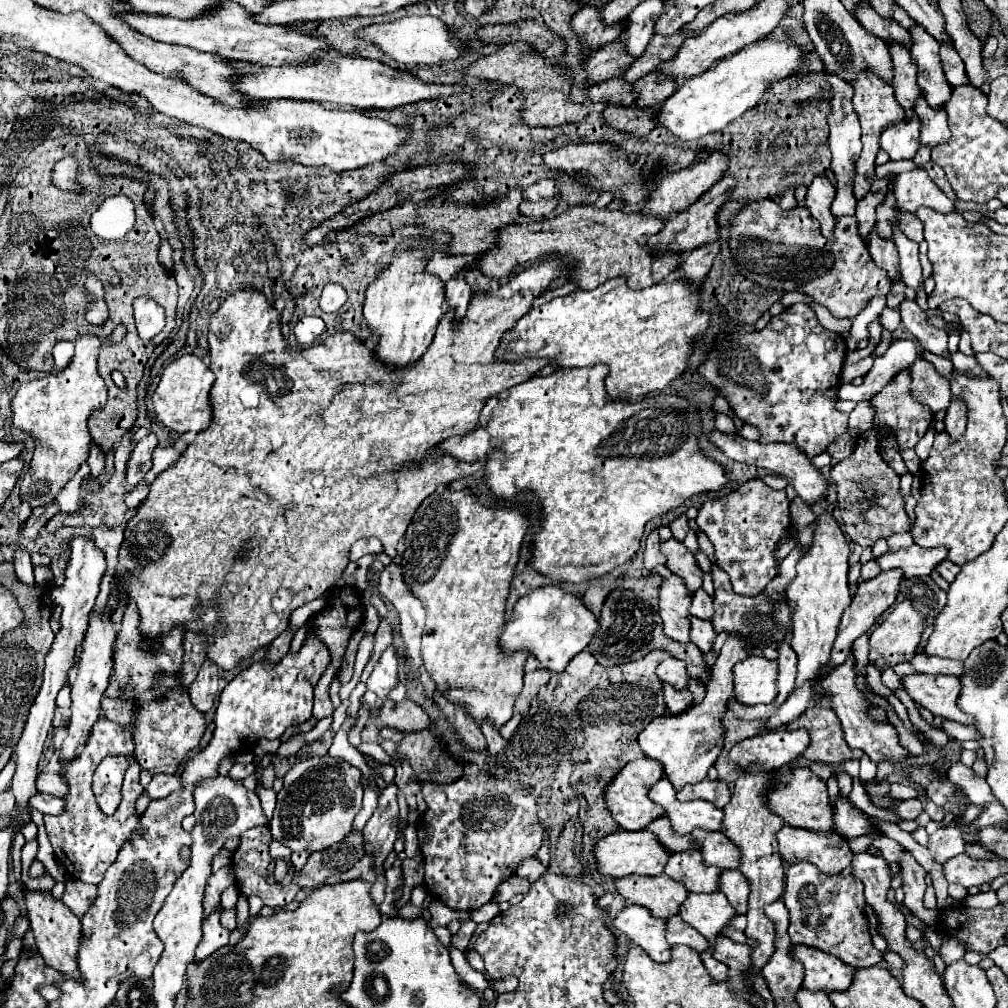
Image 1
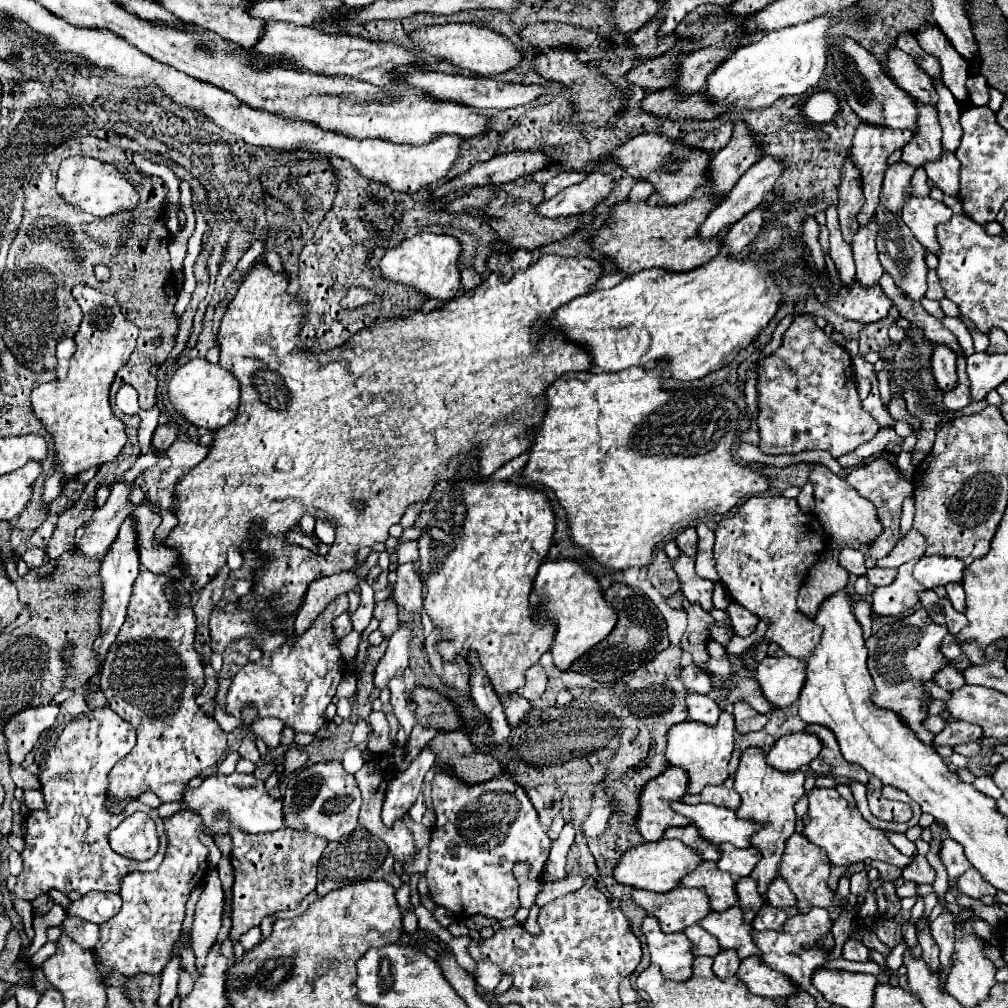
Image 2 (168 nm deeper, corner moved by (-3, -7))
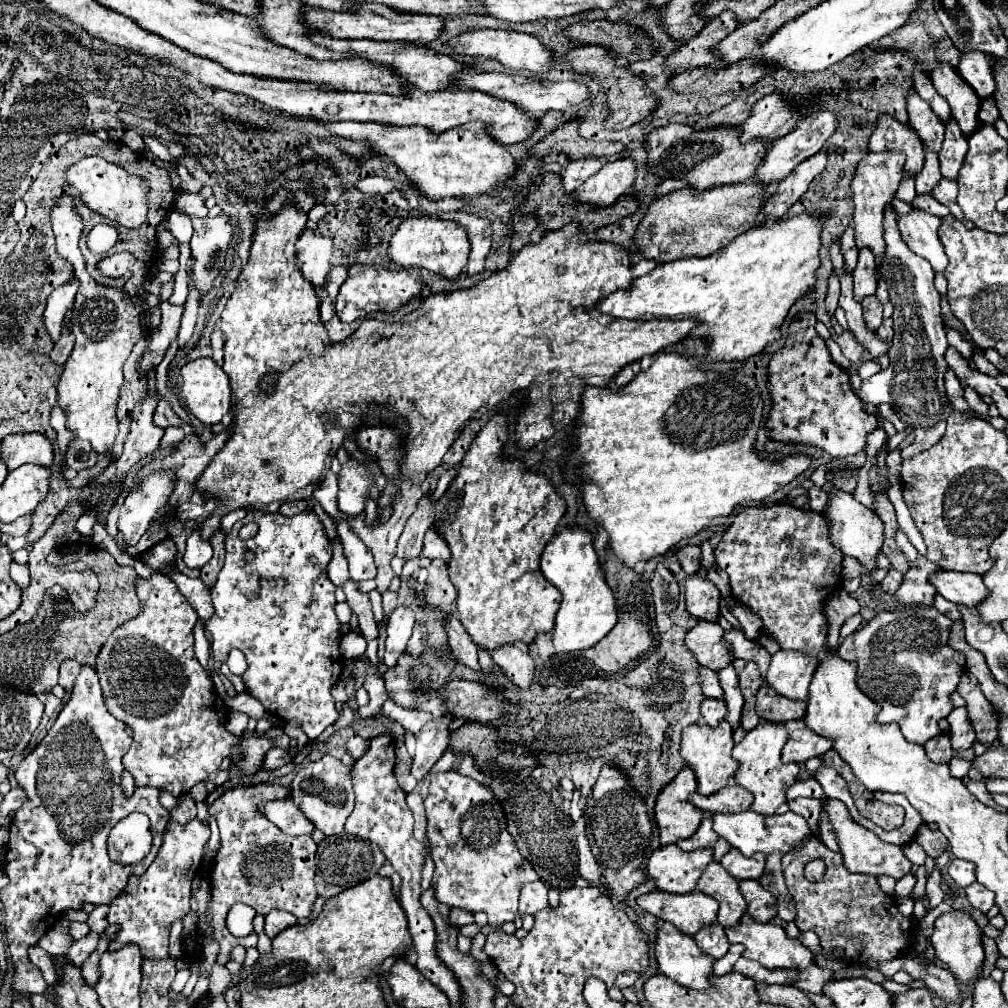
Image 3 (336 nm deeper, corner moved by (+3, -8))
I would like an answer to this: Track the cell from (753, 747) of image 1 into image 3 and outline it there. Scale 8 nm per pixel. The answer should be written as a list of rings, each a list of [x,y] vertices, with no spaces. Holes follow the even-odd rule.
[[[800,729],[790,733],[782,749],[782,763],[806,763],[812,757],[824,755],[828,749],[832,749],[830,739],[822,739],[810,729]]]

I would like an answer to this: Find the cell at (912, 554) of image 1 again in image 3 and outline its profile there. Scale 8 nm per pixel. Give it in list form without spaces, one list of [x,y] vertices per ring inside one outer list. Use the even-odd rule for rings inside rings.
[[[936,571],[930,575],[930,583],[936,591],[948,601],[962,605],[978,605],[986,595],[986,585],[976,573],[958,573],[958,571]]]

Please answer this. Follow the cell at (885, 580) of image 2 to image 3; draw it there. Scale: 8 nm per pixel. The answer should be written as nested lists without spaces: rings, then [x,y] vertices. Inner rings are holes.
[[[890,569],[888,571],[888,575],[882,579],[882,583],[880,583],[880,587],[882,587],[882,591],[884,593],[894,593],[896,589],[898,589],[898,585],[902,583],[902,573],[898,573],[896,569]]]

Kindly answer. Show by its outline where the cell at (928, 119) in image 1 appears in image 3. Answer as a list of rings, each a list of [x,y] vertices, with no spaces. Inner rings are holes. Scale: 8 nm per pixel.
[[[942,177],[942,179],[936,183],[936,187],[932,189],[932,197],[938,199],[940,203],[944,203],[944,205],[950,209],[950,213],[954,213],[956,219],[960,219],[966,227],[970,227],[970,225],[968,225],[968,219],[964,217],[964,213],[962,213],[962,209],[960,209],[960,205],[956,203],[956,197],[958,197],[956,181]]]

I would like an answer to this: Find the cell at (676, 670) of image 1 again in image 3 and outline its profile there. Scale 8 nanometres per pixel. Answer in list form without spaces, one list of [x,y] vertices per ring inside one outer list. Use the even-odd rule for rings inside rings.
[[[698,667],[698,675],[700,675],[702,693],[706,697],[712,697],[712,699],[722,699],[722,687],[720,687],[714,671],[710,671],[706,667]]]

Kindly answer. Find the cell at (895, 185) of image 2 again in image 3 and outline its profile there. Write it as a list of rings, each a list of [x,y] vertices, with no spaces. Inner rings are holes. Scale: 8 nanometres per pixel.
[[[886,203],[884,207],[884,239],[886,251],[876,273],[886,283],[890,301],[894,305],[894,341],[888,351],[890,365],[874,377],[864,379],[856,395],[864,403],[888,403],[906,423],[908,431],[914,435],[912,445],[902,449],[902,457],[906,459],[938,443],[946,431],[946,419],[952,413],[944,391],[944,373],[948,367],[944,353],[948,349],[948,341],[940,317],[940,293],[934,287],[934,269],[930,263],[926,263],[926,259],[912,253],[912,249],[900,237],[892,203]]]

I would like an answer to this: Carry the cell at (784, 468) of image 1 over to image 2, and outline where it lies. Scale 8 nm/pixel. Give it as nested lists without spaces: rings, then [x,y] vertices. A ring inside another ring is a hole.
[[[816,464],[812,474],[810,474],[810,484],[814,486],[814,498],[816,498],[814,514],[820,520],[820,524],[824,526],[830,542],[836,542],[840,546],[858,544],[858,546],[866,548],[874,542],[874,538],[880,536],[882,526],[880,526],[880,520],[878,520],[876,508],[872,506],[872,502],[862,498],[852,486],[848,486],[846,480],[840,480],[826,466]]]

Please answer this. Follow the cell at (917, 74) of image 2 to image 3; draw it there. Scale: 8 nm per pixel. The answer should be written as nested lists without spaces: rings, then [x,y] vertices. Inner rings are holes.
[[[912,87],[906,89],[906,109],[908,109],[910,127],[920,135],[926,147],[938,153],[944,135],[944,123],[930,109],[930,105],[924,99],[920,99],[920,95]]]

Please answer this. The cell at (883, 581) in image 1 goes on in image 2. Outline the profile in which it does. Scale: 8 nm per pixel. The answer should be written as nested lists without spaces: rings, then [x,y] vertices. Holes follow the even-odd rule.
[[[910,560],[898,568],[898,578],[888,584],[880,586],[872,594],[872,614],[878,616],[898,616],[918,604],[918,594],[926,588],[918,584],[912,576],[912,568],[918,560]]]

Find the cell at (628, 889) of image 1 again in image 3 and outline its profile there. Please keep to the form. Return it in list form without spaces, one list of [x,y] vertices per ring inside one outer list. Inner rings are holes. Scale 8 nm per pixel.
[[[652,891],[640,895],[636,903],[654,917],[672,923],[678,931],[686,935],[694,935],[702,927],[714,923],[718,913],[718,901],[700,891],[684,895]]]

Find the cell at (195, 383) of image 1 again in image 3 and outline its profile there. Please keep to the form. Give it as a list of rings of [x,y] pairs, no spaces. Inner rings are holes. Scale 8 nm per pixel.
[[[200,357],[200,359],[192,359],[188,361],[182,369],[182,389],[180,389],[180,397],[184,399],[188,411],[202,421],[206,427],[220,423],[222,417],[230,411],[230,383],[228,383],[228,375],[222,371],[222,367],[218,367],[210,357]]]

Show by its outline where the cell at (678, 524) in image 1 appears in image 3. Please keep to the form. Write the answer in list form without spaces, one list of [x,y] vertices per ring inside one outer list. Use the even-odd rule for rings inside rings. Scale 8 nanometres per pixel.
[[[684,545],[676,551],[676,557],[682,565],[682,569],[690,575],[690,573],[696,573],[700,569],[700,547],[696,545]]]

